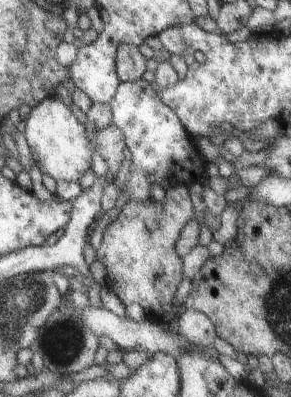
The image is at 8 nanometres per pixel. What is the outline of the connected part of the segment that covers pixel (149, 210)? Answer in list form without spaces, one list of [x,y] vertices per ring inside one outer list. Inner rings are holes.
[[[181,184],[167,189],[163,201],[156,201],[152,198],[128,201],[116,219],[106,226],[102,243],[95,251],[96,259],[106,269],[107,289],[110,289],[125,306],[138,303],[144,311],[148,311],[146,315],[150,320],[156,320],[165,326],[172,325],[182,309],[174,303],[176,289],[178,289],[183,277],[183,258],[176,255],[175,245],[182,229],[194,217],[195,213],[197,211],[193,208],[189,188]]]

